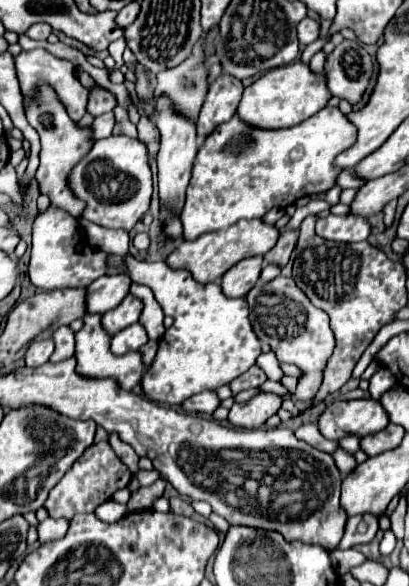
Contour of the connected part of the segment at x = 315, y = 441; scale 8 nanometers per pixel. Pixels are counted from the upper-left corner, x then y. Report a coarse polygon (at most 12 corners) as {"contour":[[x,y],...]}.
{"contour":[[301,425],[299,439],[329,455],[339,449],[339,441],[319,435],[315,425]]}

